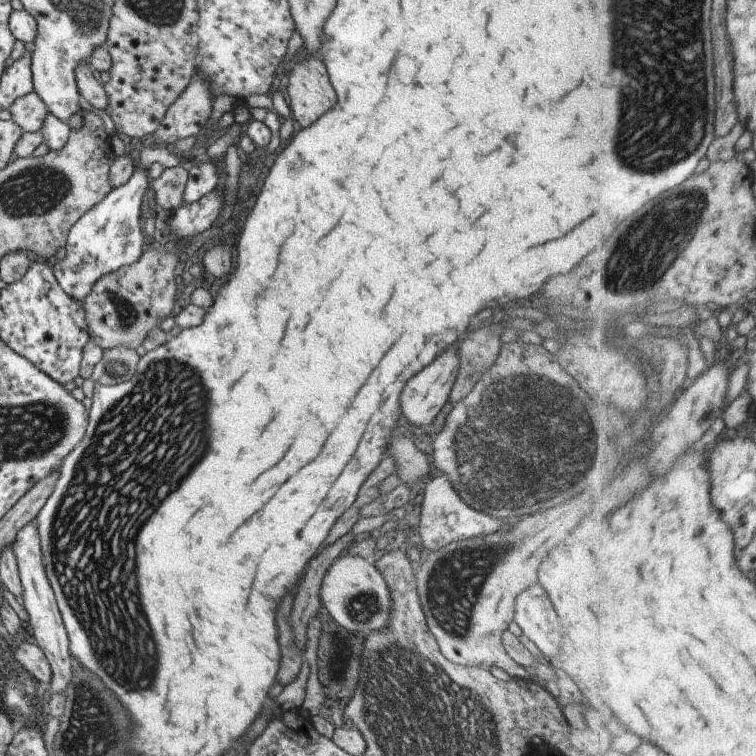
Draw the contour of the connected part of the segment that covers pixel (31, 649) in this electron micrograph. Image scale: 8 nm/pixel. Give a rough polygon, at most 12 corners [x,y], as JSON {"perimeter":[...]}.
{"perimeter":[[28,639],[14,658],[37,682],[52,680],[42,649]]}

